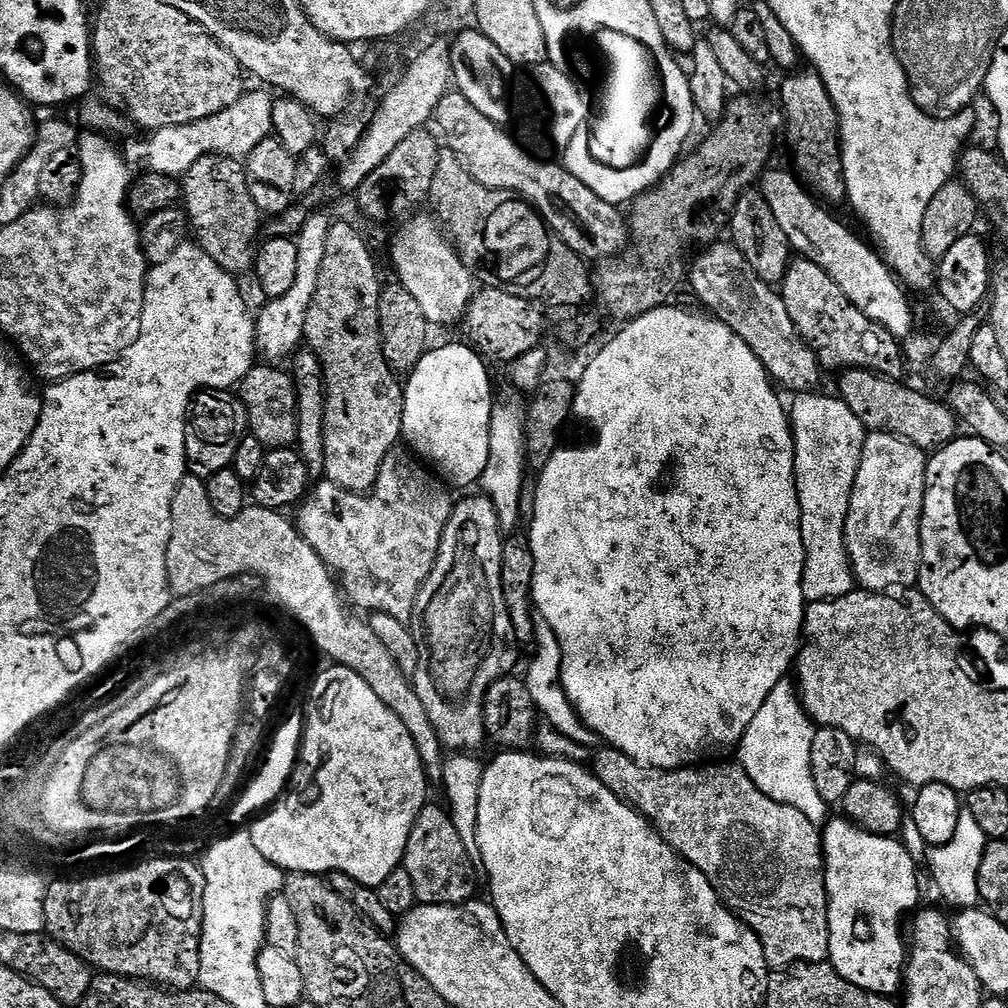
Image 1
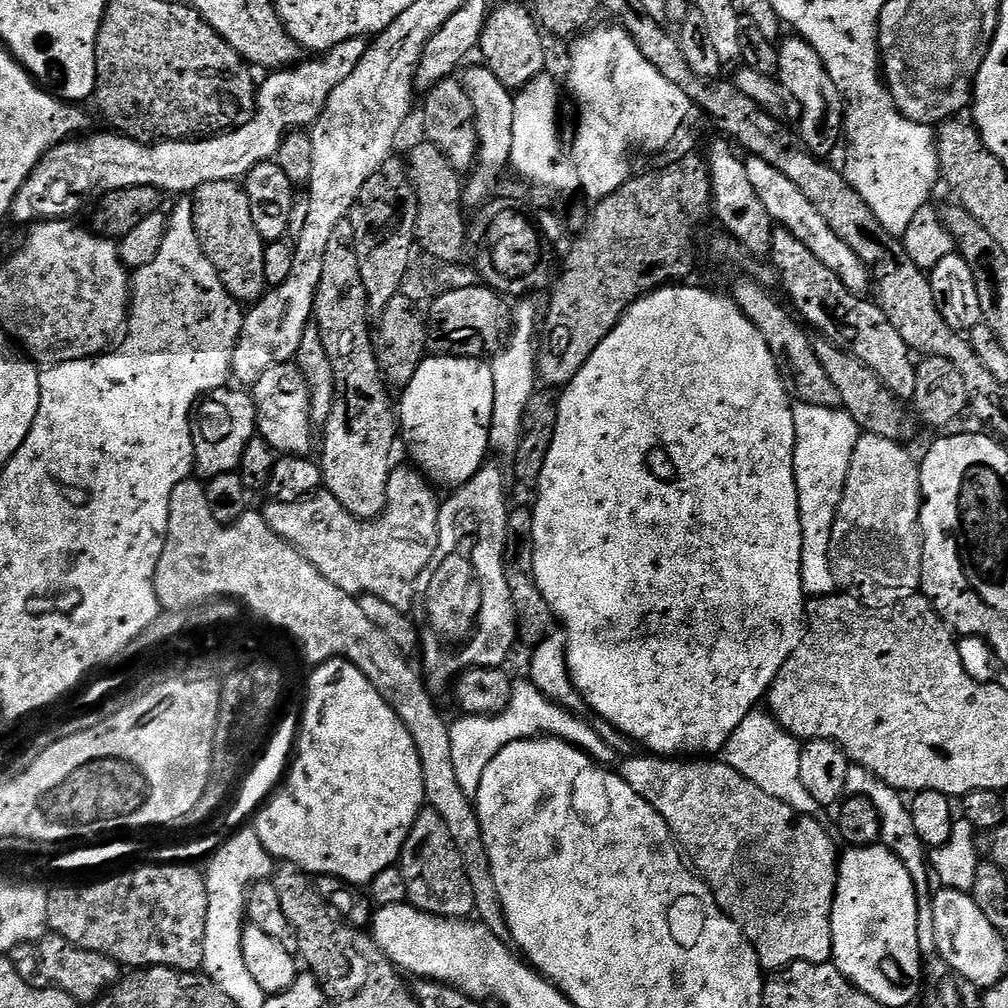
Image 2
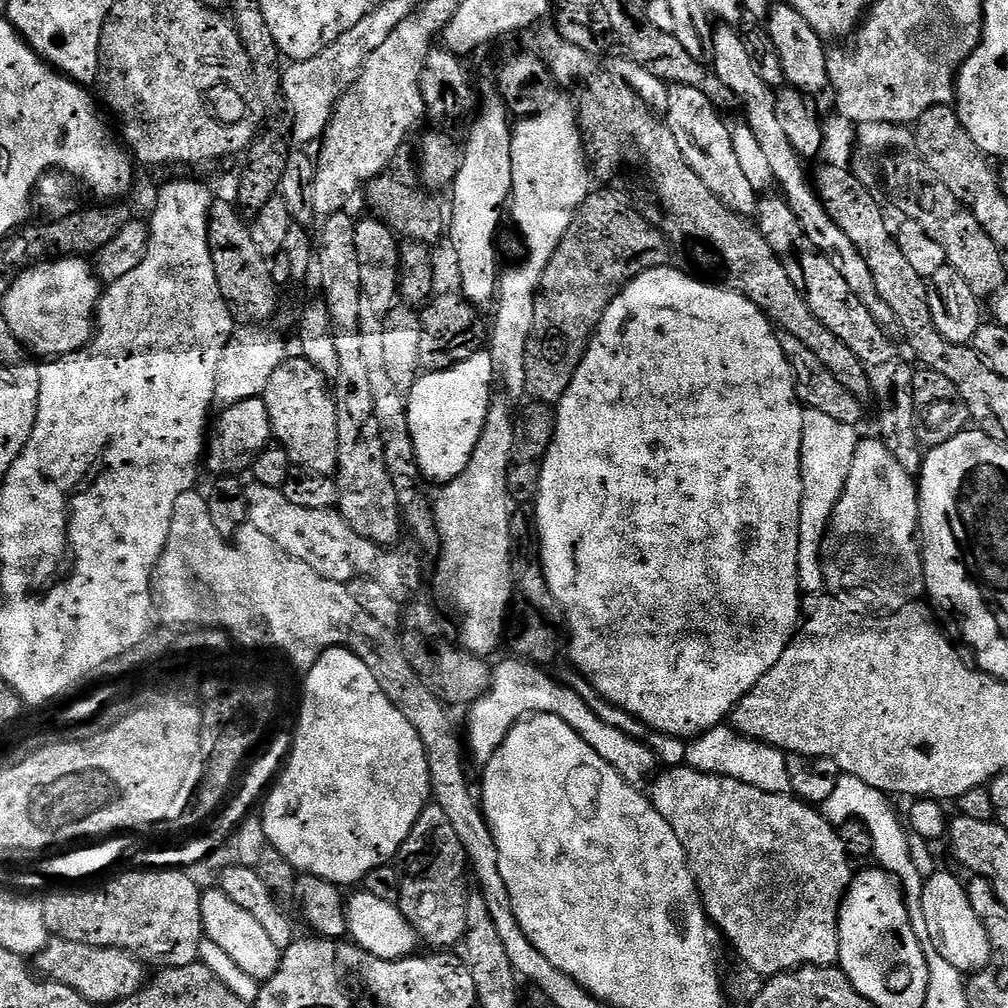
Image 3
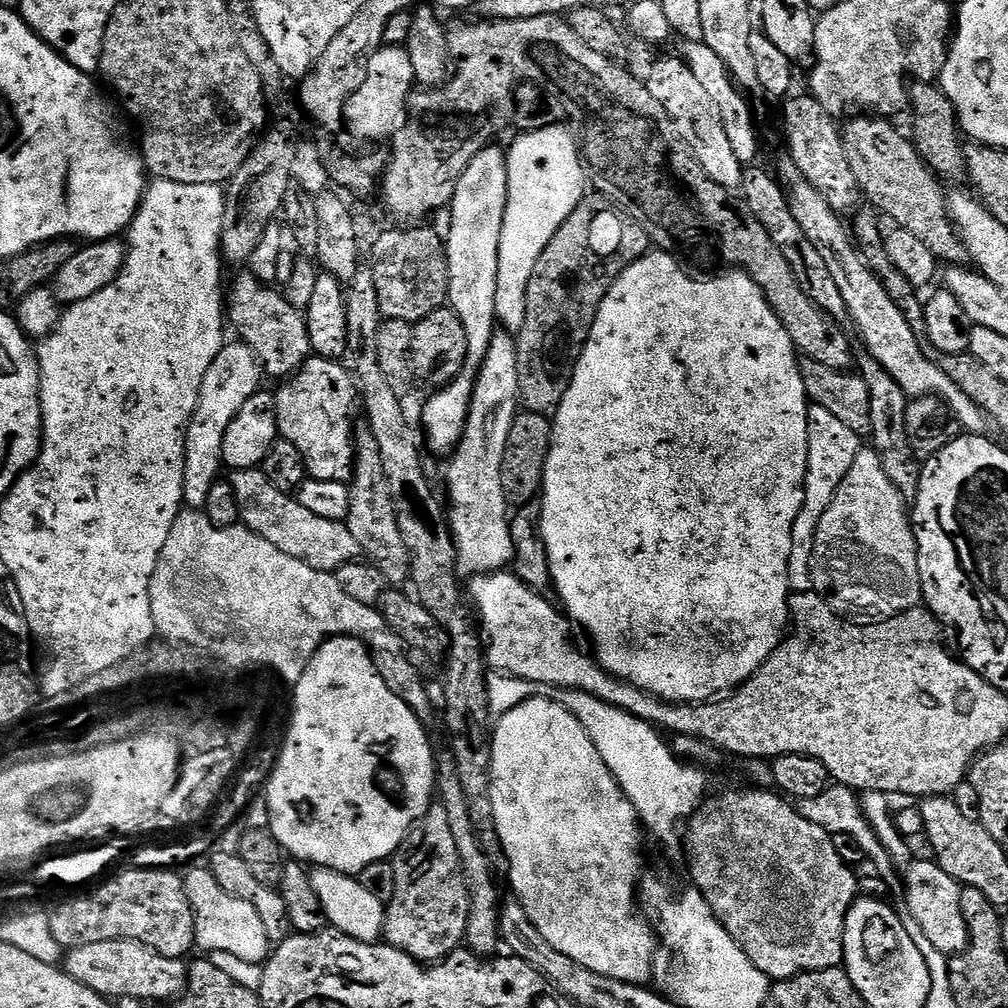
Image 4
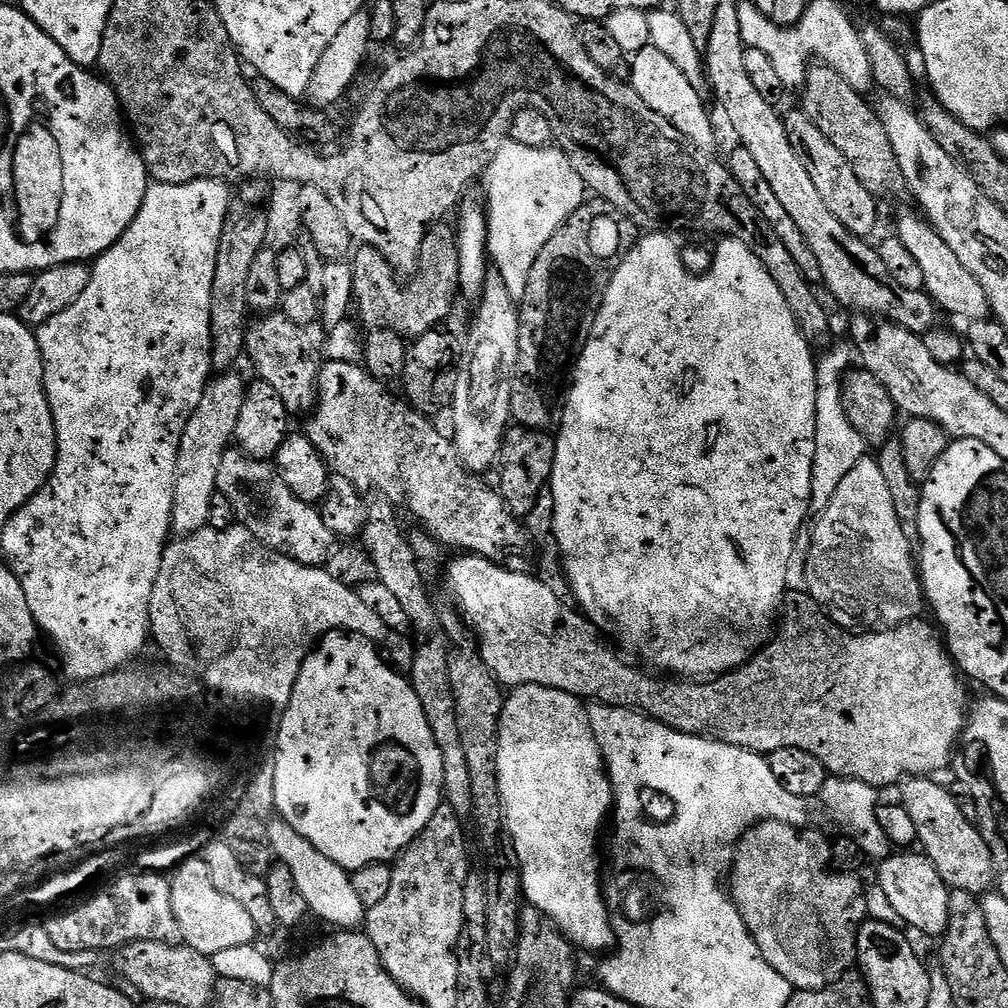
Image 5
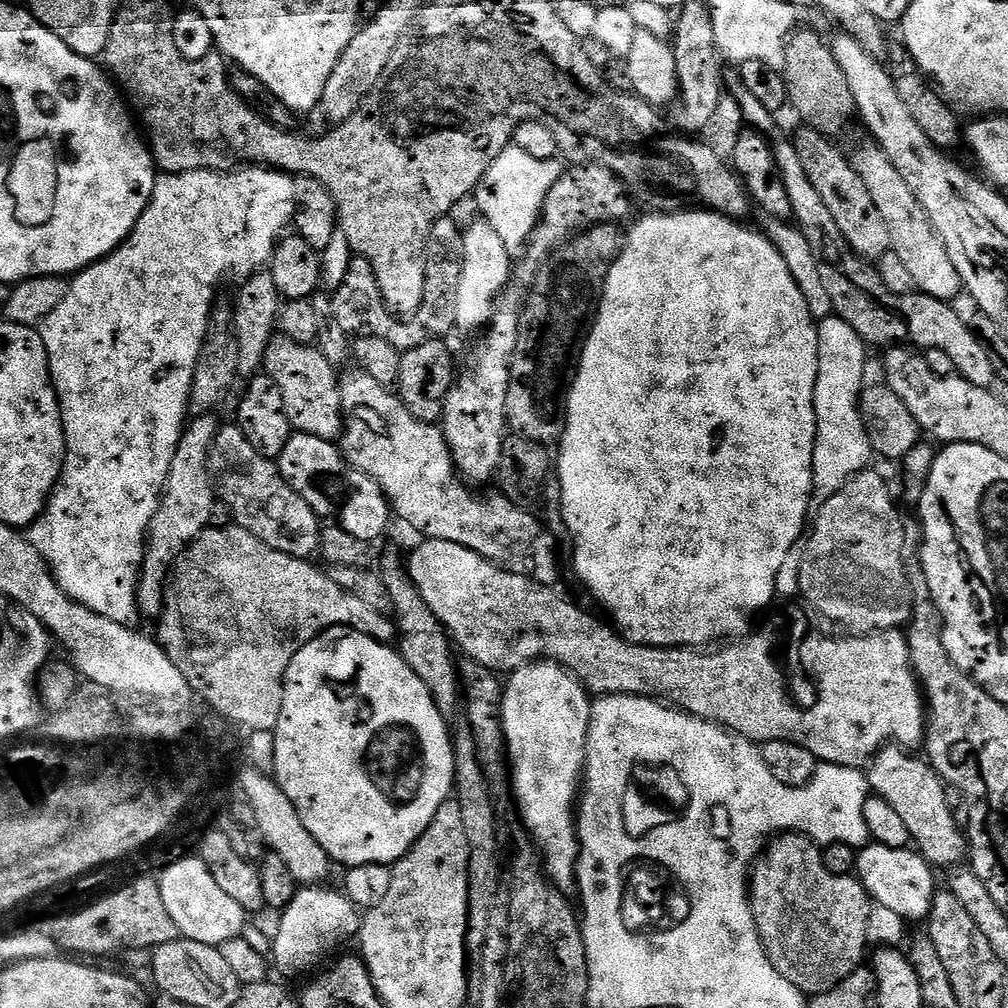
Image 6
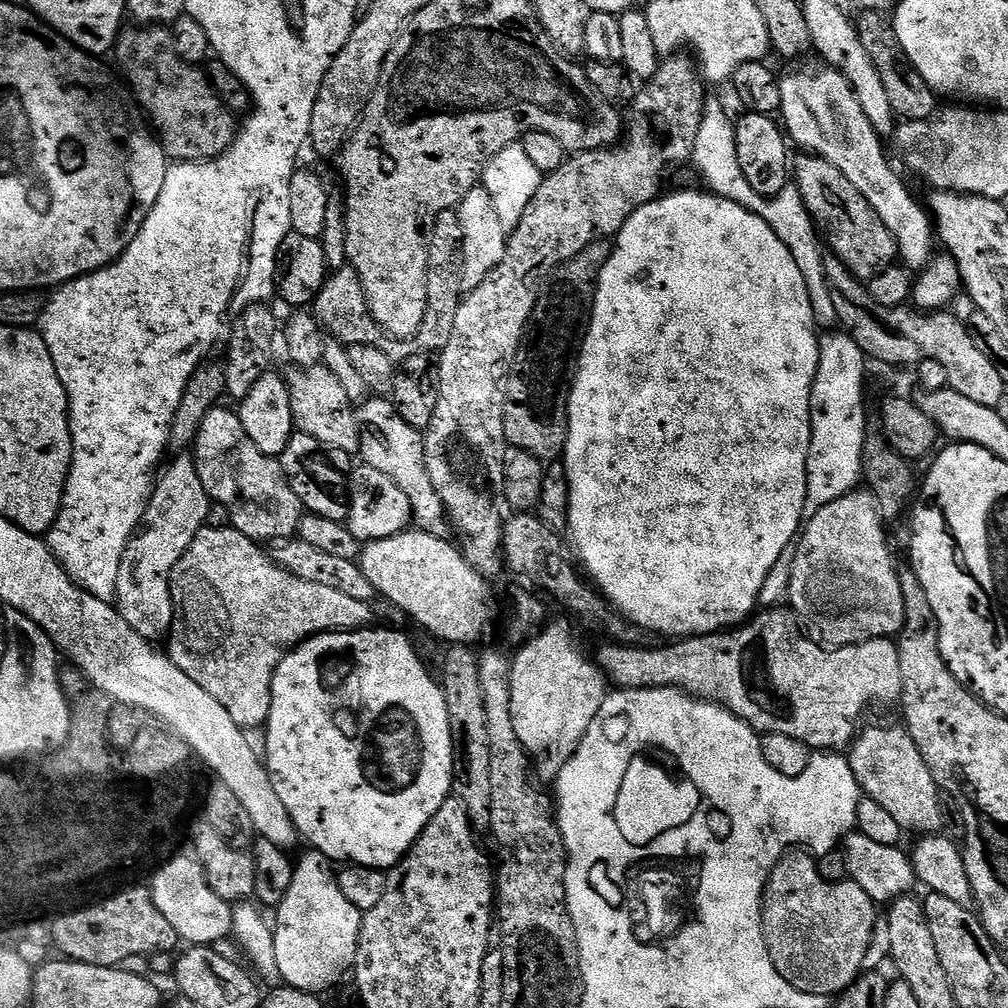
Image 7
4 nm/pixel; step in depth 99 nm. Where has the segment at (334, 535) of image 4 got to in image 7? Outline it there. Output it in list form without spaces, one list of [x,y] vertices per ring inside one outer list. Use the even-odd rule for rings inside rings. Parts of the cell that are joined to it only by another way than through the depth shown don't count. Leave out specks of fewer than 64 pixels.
[[[217,406],[202,418],[194,455],[198,478],[202,478],[209,501],[226,506],[232,519],[231,527],[257,542],[290,540],[299,533],[300,520],[306,513],[298,494],[290,490],[279,459],[262,454],[262,450],[254,446],[233,409],[231,412],[224,406]]]

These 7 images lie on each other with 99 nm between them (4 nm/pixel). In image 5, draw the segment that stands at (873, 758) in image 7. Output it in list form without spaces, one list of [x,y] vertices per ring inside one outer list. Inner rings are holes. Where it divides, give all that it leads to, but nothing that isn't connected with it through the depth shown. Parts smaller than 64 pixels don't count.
[[[908,778],[899,785],[899,803],[914,822],[916,838],[923,855],[938,870],[949,889],[966,890],[977,894],[993,891],[996,882],[996,867],[990,850],[982,838],[979,827],[964,817],[960,804],[932,778]]]

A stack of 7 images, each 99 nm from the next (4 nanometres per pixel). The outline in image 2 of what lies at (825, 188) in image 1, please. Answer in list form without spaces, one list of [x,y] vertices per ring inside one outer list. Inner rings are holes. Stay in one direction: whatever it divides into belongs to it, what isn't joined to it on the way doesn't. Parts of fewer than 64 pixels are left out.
[[[785,35],[778,44],[778,80],[800,105],[798,135],[805,149],[813,156],[828,158],[835,150],[836,143],[839,140],[841,143],[846,105],[838,86],[834,86],[834,78],[826,74],[826,66],[822,66],[818,50],[814,50],[814,46],[810,46],[810,42],[800,36]]]

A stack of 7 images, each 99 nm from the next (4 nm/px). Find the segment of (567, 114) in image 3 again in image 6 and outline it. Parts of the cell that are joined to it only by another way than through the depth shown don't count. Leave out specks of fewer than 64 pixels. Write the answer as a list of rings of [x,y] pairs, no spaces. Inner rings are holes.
[[[509,146],[486,170],[486,174],[480,179],[480,184],[476,187],[474,201],[480,207],[479,215],[487,220],[490,226],[494,226],[498,238],[502,238],[502,243],[511,254],[520,254],[527,249],[532,232],[536,229],[536,223],[540,221],[540,212],[544,209],[546,196],[558,182],[562,174],[561,161],[543,160],[533,158],[531,154],[526,154],[514,146]]]

